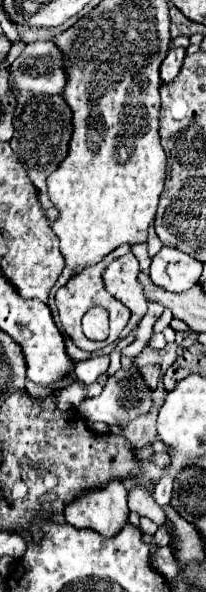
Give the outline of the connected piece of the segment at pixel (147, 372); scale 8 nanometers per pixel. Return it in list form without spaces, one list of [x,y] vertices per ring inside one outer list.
[[[154,364],[154,366],[144,366],[144,368],[140,368],[140,370],[142,370],[142,376],[144,376],[146,384],[154,390],[156,384],[158,384],[158,378],[160,378],[160,366]]]

